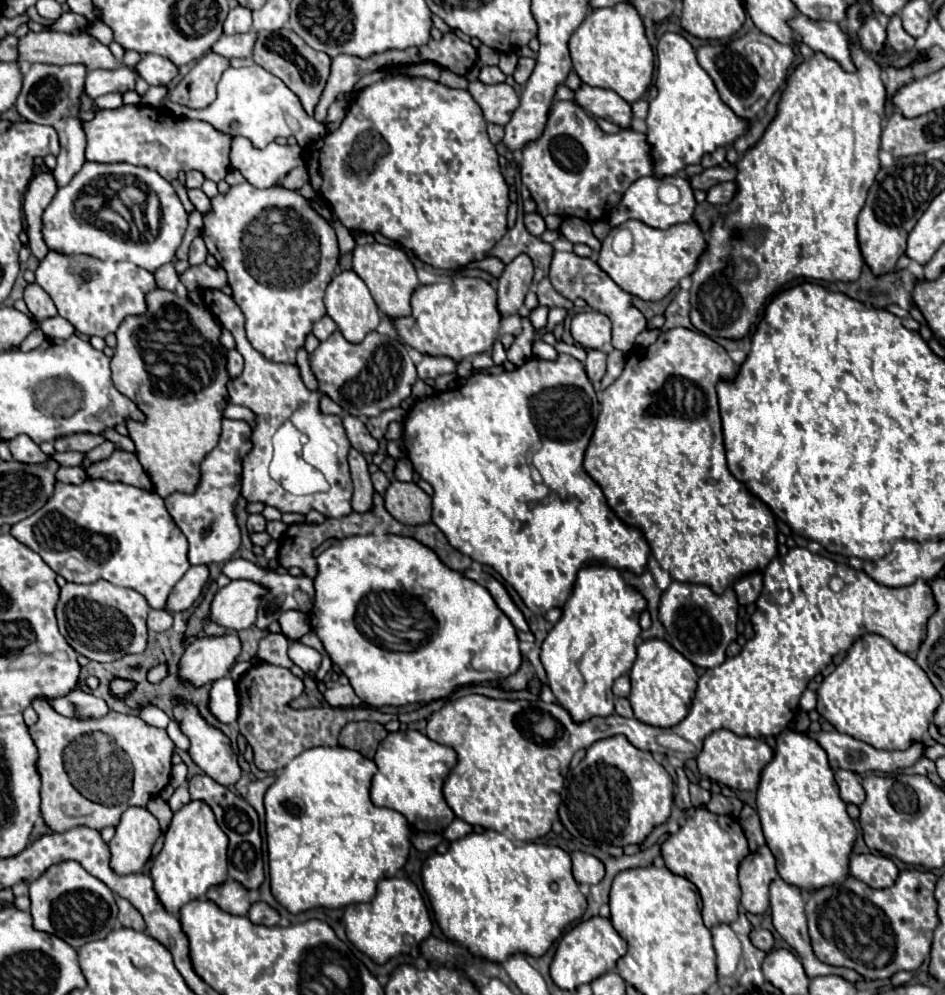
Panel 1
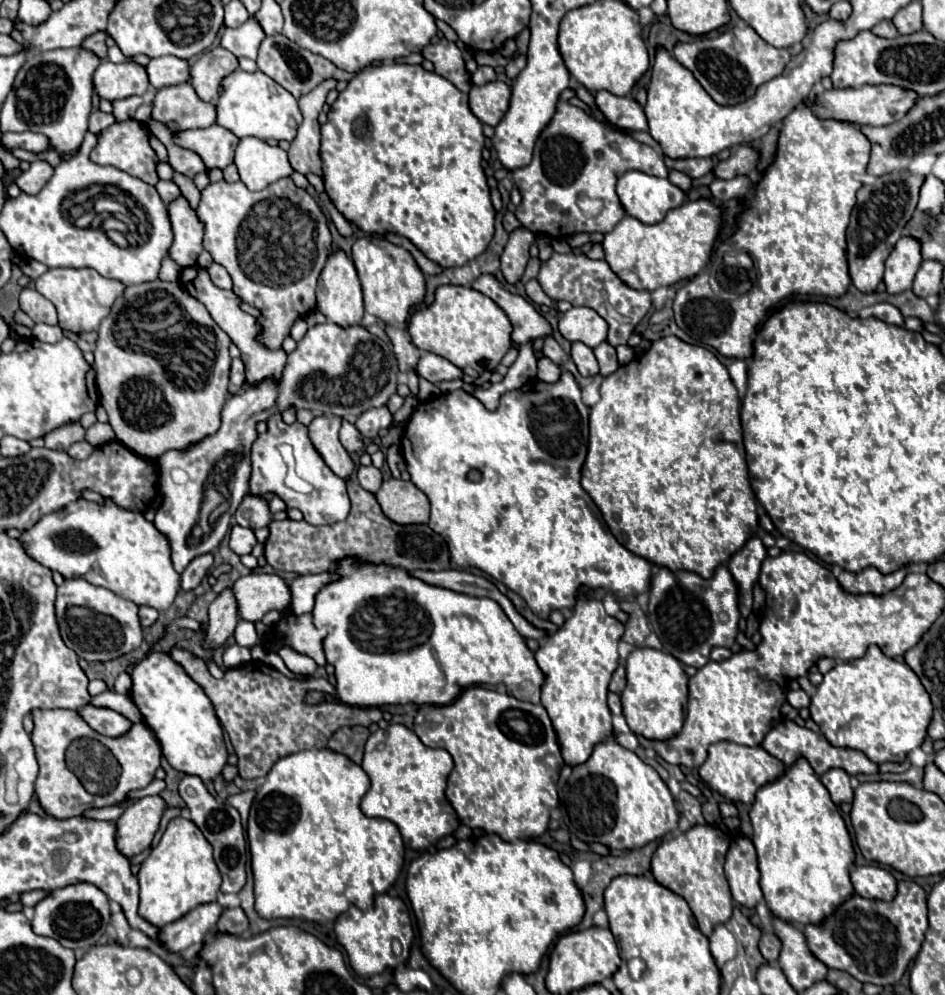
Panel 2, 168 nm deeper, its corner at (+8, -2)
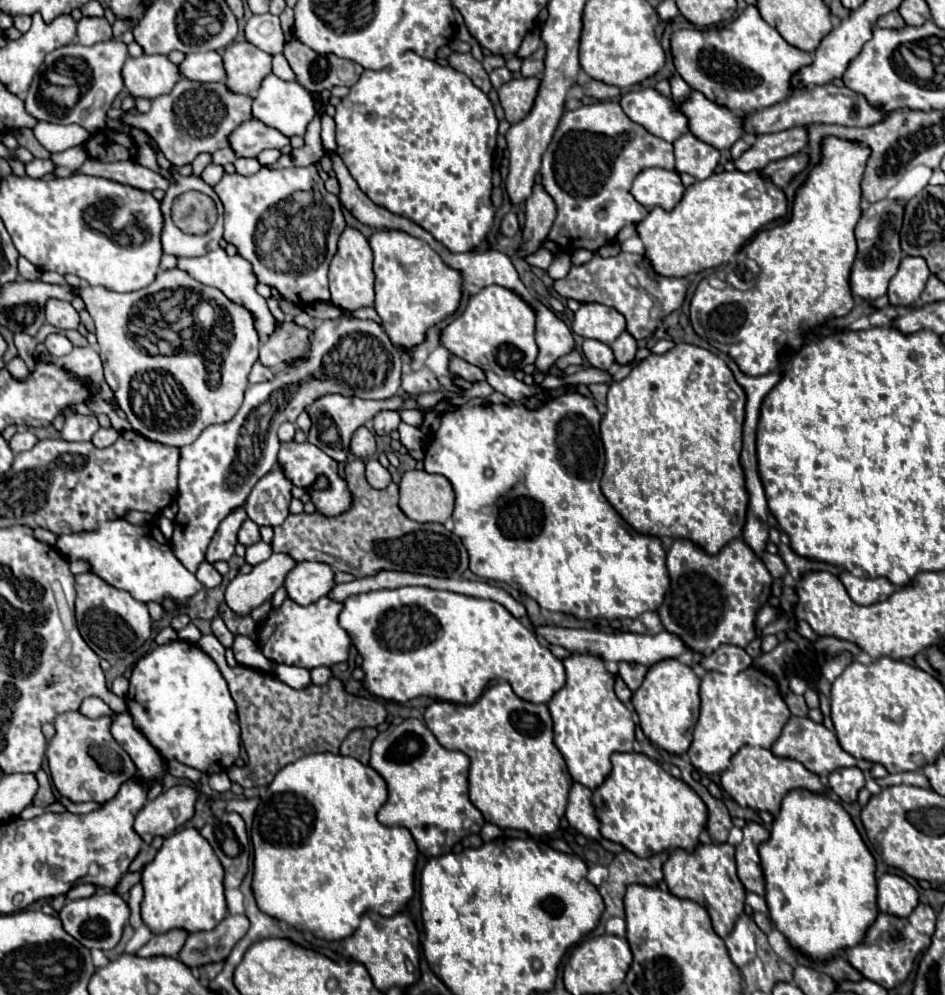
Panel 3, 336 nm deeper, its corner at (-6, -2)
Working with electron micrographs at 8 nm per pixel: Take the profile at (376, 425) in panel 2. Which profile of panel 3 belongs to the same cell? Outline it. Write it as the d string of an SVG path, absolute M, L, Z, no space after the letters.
M380 411L372 419L372 427L378 435L390 435L400 425L400 413L398 411Z

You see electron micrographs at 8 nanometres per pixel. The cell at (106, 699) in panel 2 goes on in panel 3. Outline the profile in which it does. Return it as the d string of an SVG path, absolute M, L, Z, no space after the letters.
M88 697L82 705L80 705L80 713L84 713L86 717L112 717L114 711L100 699L100 697Z

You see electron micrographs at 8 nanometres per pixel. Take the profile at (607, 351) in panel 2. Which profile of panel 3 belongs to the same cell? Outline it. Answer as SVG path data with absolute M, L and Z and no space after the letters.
M624 331L610 347L612 347L612 351L614 351L614 357L616 357L616 363L618 363L618 365L630 363L630 361L636 357L636 349L638 349L634 337L630 337L628 331Z

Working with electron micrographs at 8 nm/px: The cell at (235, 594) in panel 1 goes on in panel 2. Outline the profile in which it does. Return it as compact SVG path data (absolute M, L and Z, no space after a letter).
M276 573L240 577L232 589L238 599L238 615L246 621L260 621L272 609L284 611L292 601L288 581Z

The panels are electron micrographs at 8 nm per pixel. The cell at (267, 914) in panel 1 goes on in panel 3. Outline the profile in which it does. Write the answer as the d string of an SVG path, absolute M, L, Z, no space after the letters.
M226 915L214 929L192 933L178 957L188 967L224 961L232 947L246 935L248 927L250 921L246 915Z

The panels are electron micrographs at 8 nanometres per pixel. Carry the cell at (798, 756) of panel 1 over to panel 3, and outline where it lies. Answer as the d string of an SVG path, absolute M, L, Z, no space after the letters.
M792 789L786 793L780 811L774 815L770 839L760 845L760 861L766 877L766 903L772 923L786 935L794 949L800 949L812 959L828 959L862 941L866 925L870 925L878 913L874 885L876 863L850 815L838 801L826 793L808 789Z

